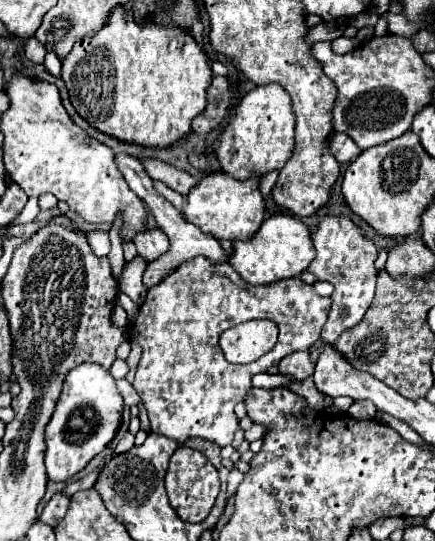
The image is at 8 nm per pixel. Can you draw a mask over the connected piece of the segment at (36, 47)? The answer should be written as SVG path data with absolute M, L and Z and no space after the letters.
M34 36L28 38L26 44L28 44L28 46L24 46L26 58L30 58L30 62L34 62L34 64L42 64L44 62L44 56L46 56L46 48L42 44L38 44Z

